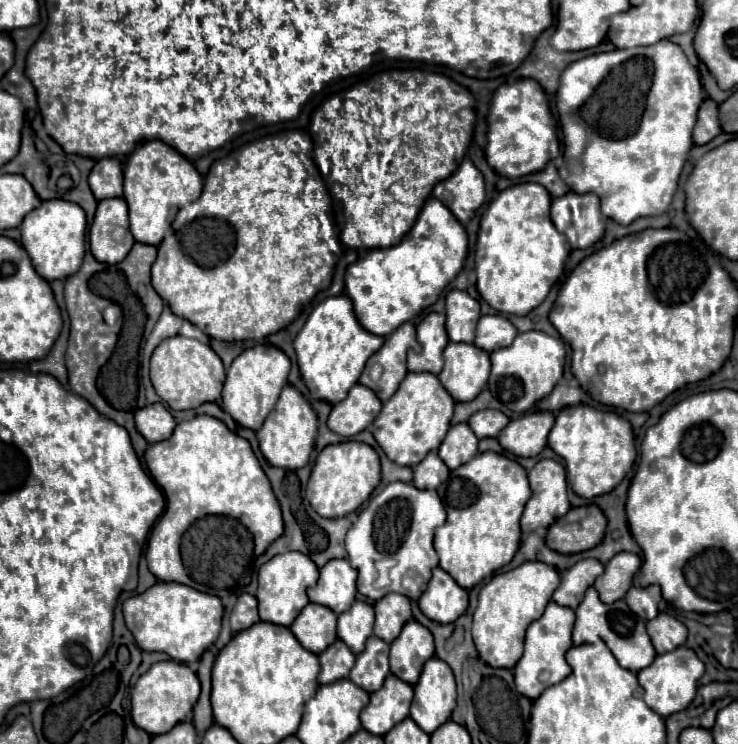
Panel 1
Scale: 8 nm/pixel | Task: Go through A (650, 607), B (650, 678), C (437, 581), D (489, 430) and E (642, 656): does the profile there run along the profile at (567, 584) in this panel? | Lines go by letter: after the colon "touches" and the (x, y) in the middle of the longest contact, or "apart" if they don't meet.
A: apart
B: apart
C: apart
D: apart
E: touches (583, 597)

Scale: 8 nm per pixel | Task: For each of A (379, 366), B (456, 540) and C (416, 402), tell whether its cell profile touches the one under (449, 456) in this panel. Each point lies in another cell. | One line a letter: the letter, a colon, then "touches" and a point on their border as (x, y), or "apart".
A: apart
B: touches (465, 462)
C: touches (443, 437)

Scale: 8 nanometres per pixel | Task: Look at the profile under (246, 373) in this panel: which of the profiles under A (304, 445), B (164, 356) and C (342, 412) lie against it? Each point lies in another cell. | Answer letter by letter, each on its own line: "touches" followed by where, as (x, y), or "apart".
A: touches (272, 408)
B: touches (223, 385)
C: apart

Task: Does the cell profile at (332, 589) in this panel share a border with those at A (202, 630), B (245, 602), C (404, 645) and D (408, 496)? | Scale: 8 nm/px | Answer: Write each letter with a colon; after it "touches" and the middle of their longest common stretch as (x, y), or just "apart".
A: apart
B: apart
C: apart
D: touches (355, 570)

